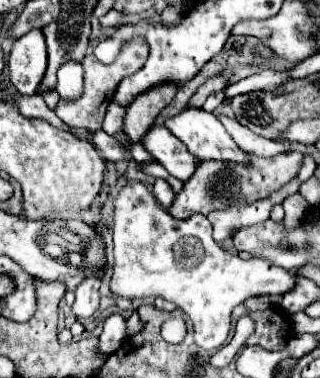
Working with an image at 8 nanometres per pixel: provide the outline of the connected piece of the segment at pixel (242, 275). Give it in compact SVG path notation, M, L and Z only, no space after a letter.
M139 181L123 187L115 199L115 223L113 223L113 243L115 243L115 265L111 277L111 293L123 299L155 299L163 297L175 303L187 313L195 327L195 343L203 349L219 349L231 331L231 311L249 297L259 295L283 295L297 285L297 279L283 267L275 267L265 259L241 259L219 247L211 235L211 223L205 215L191 215L189 219L175 219L165 211L155 195Z

